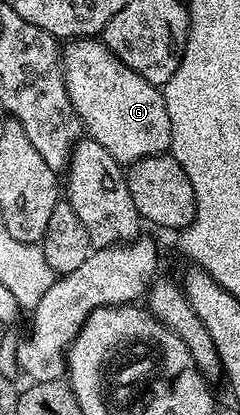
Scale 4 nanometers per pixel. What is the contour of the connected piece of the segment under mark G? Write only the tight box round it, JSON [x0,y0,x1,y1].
[60,37,170,165]

